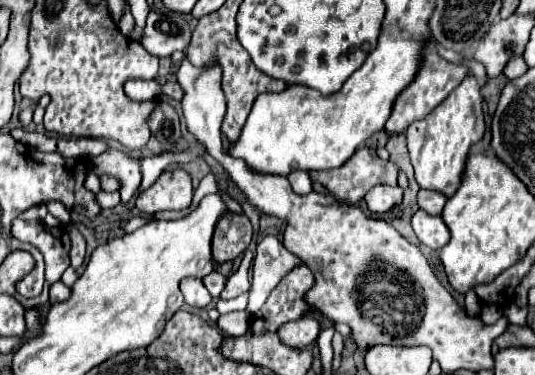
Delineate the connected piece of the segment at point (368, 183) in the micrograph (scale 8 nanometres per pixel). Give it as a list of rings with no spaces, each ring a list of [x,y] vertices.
[[[362,147],[350,161],[338,169],[310,173],[314,181],[320,181],[332,195],[342,201],[358,203],[376,185],[396,185],[398,169],[388,161],[382,161],[374,149]]]

